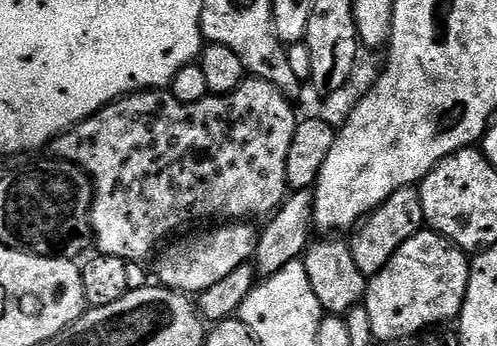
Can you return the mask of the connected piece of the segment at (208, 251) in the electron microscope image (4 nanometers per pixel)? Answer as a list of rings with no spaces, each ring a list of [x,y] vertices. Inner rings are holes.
[[[249,224],[218,226],[221,226],[218,230],[213,230],[194,242],[181,242],[178,246],[165,248],[170,250],[160,251],[162,254],[157,262],[157,278],[164,289],[175,290],[186,296],[199,296],[207,288],[219,284],[225,276],[231,276],[235,268],[246,265],[252,259],[253,251],[257,249],[256,229],[252,230]]]

